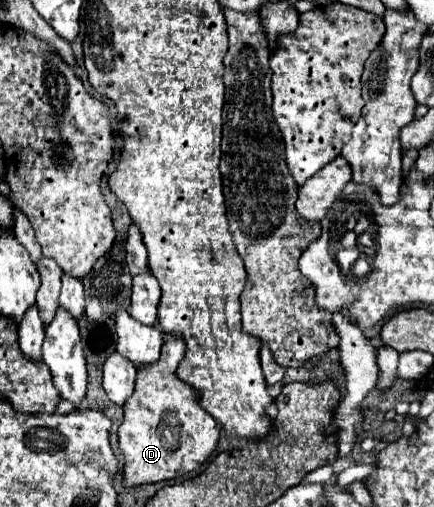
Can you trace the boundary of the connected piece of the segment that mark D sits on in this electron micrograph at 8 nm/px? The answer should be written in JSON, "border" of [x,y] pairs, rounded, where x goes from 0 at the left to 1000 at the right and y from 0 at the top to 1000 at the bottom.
{"border":[[[378,657],[369,708],[341,724],[318,724],[313,767],[286,795],[286,830],[272,842],[276,890],[286,897],[286,957],[369,953],[410,945],[461,921],[498,886],[502,834],[461,803],[461,779],[406,744],[406,724],[429,696],[419,661]]]}

